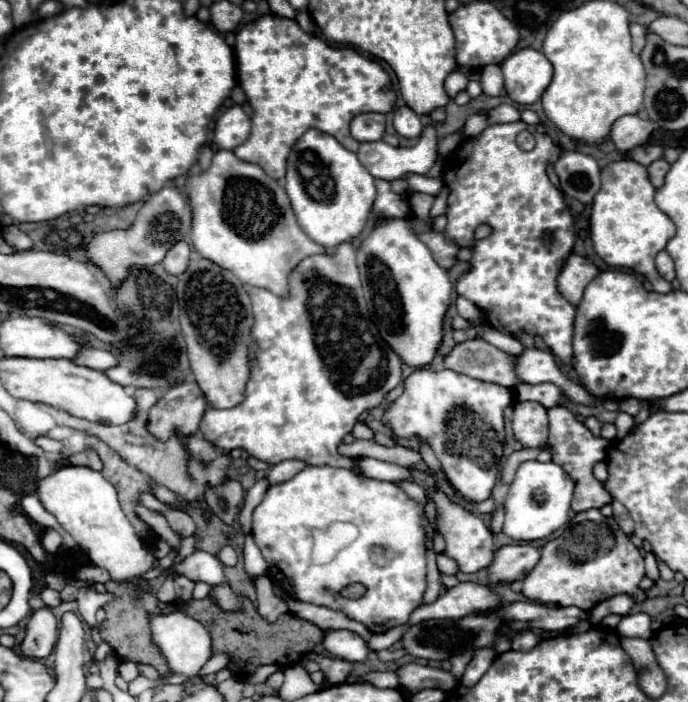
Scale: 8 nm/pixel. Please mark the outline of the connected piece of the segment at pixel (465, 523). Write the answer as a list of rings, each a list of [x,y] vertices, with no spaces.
[[[411,469],[411,473],[413,473],[415,481],[419,485],[423,485],[435,499],[435,505],[437,505],[437,527],[445,535],[445,543],[447,543],[445,555],[453,557],[457,561],[457,565],[459,565],[459,571],[463,571],[463,573],[477,573],[477,571],[489,567],[491,559],[495,557],[495,545],[493,545],[493,535],[485,527],[483,519],[479,519],[477,515],[469,513],[461,505],[451,503],[451,499],[447,499],[443,493],[439,493],[439,489],[435,487],[435,479],[429,477],[427,473],[421,473],[417,469]]]

